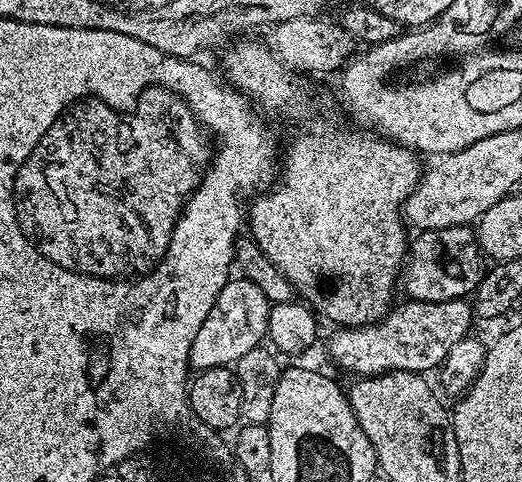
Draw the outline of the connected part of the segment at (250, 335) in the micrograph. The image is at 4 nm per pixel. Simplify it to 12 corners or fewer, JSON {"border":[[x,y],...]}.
{"border":[[230,278],[190,343],[200,371],[235,364],[264,342],[271,304]]}

